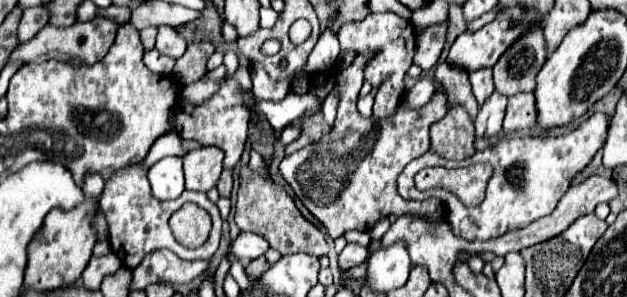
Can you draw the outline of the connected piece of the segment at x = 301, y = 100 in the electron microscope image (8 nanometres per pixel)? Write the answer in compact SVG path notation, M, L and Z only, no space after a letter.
M242 91L244 93L244 101L252 107L252 109L258 109L262 111L266 117L268 117L268 123L272 125L272 129L276 131L274 135L278 137L280 131L290 125L296 117L302 117L308 109L310 111L316 111L316 113L322 113L322 103L310 95L310 93L304 93L304 95L296 95L296 93L288 93L284 101L264 101L264 99L258 99L254 95L254 91Z

